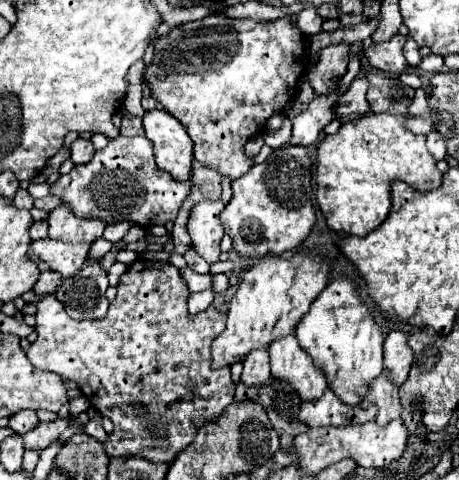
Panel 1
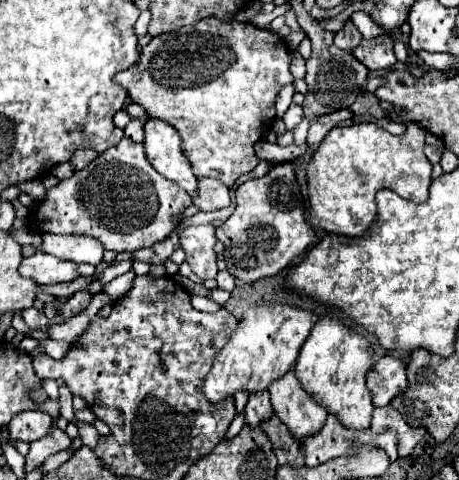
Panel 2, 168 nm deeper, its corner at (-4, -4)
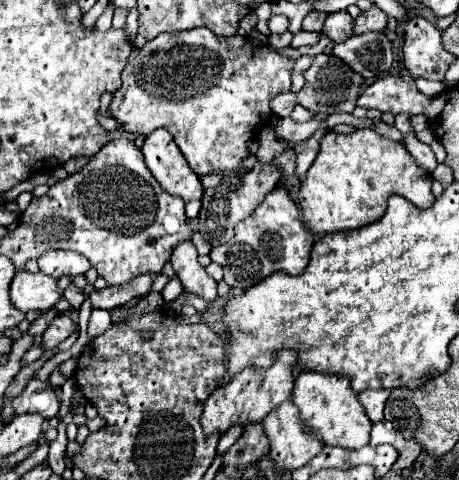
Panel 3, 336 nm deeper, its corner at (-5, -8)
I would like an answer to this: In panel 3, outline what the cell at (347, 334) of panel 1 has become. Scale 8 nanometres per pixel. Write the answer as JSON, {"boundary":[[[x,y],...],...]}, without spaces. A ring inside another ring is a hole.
{"boundary":[[[302,370],[294,382],[292,400],[300,408],[302,420],[306,428],[324,440],[324,444],[330,446],[342,446],[342,448],[362,448],[368,444],[372,422],[366,416],[362,404],[358,404],[358,396],[350,386],[348,378],[338,378],[330,374],[320,374],[316,370]]]}

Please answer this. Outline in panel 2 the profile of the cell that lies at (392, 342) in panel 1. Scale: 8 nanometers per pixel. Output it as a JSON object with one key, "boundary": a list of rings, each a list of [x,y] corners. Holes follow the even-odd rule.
{"boundary":[[[383,356],[377,360],[367,376],[367,388],[375,406],[387,406],[397,396],[397,392],[407,388],[403,360],[395,356]]]}

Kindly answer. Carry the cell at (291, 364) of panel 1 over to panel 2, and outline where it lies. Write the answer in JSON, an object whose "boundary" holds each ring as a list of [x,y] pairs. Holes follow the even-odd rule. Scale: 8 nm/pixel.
{"boundary":[[[295,370],[277,380],[269,388],[269,396],[275,416],[287,426],[289,432],[293,432],[293,436],[297,436],[297,442],[303,442],[305,436],[313,436],[313,432],[323,428],[327,420],[325,408],[315,404],[313,398],[305,394],[295,378]]]}

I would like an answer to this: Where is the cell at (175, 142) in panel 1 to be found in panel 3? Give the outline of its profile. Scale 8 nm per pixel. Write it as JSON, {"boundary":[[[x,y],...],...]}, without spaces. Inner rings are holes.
{"boundary":[[[158,128],[154,130],[152,134],[146,136],[144,140],[144,146],[142,146],[142,154],[144,154],[144,160],[150,168],[150,172],[154,174],[154,178],[158,180],[158,184],[174,194],[174,196],[180,196],[186,200],[186,216],[188,218],[196,218],[198,212],[200,212],[200,202],[202,202],[202,194],[204,194],[204,188],[200,184],[200,178],[190,172],[190,166],[186,164],[186,158],[178,152],[178,146],[174,144],[174,138],[172,134],[166,130],[166,128]]]}

